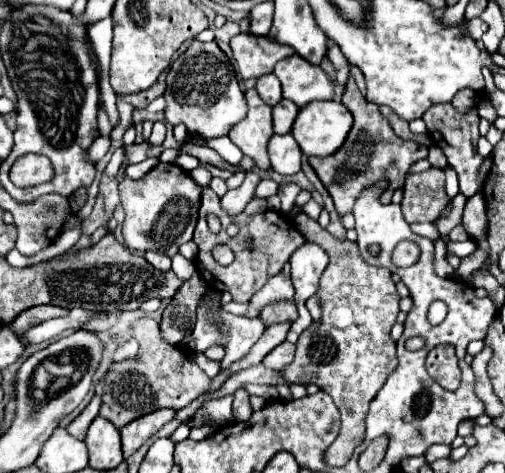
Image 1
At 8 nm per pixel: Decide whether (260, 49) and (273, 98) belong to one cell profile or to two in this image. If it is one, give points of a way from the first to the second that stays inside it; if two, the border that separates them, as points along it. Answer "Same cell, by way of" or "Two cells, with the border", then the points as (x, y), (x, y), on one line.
Two cells, with the border (256, 79), (259, 79), (261, 76), (266, 76), (267, 74), (273, 73)

